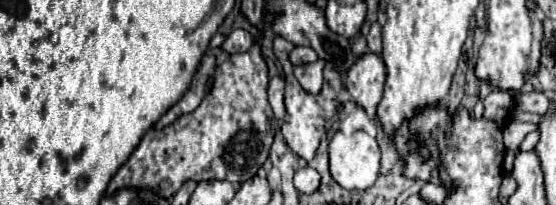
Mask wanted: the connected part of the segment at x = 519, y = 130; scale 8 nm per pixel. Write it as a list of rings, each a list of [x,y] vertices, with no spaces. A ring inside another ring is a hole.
[[[511,122],[511,124],[507,124],[505,130],[503,130],[505,146],[507,146],[509,150],[517,150],[519,144],[523,142],[523,138],[525,138],[529,132],[533,132],[533,130],[537,130],[537,124],[523,124],[523,122]]]

